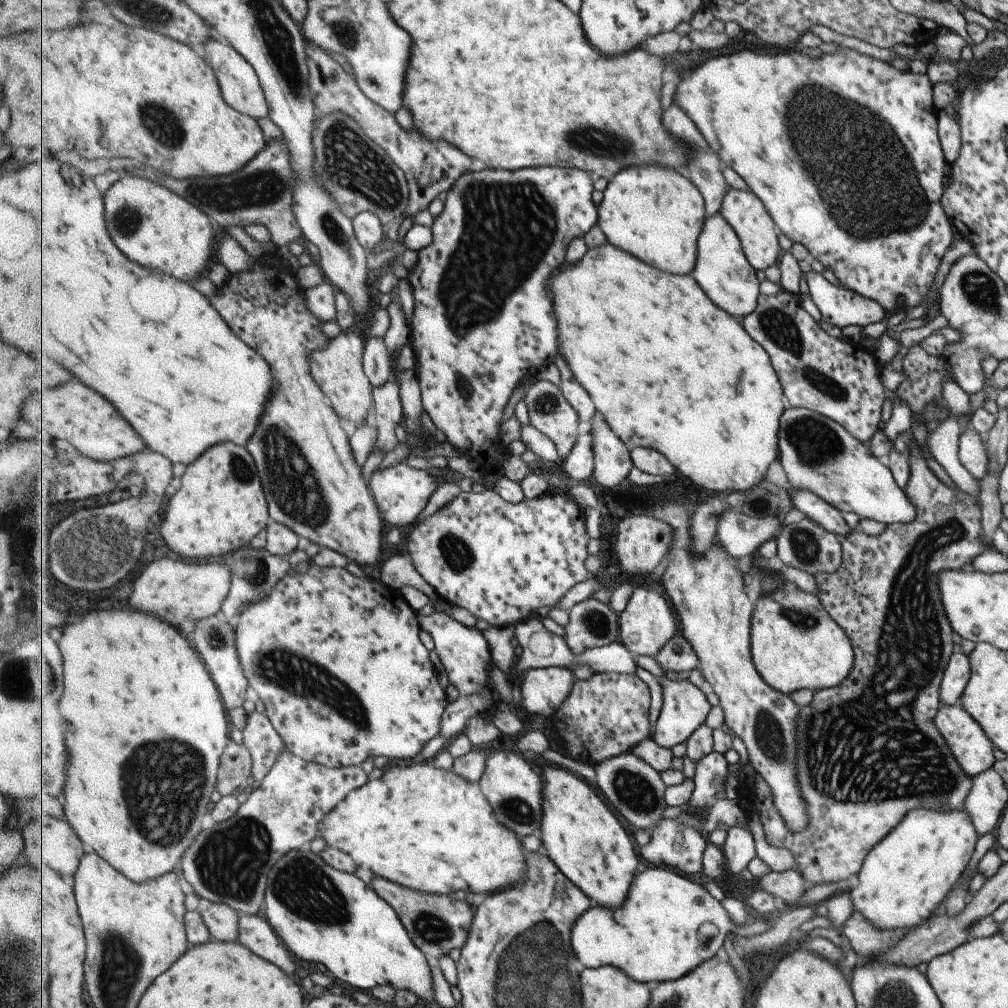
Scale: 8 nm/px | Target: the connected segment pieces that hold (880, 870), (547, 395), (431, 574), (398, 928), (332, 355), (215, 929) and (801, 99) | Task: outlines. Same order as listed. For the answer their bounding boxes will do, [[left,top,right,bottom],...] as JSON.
[[849,808,978,931],[523,379,579,460],[408,489,589,626],[265,844,435,1000],[311,331,374,425],[202,904,241,942],[675,47,953,313]]

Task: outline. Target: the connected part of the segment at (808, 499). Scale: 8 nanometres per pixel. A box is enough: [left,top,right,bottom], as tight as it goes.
[788,486,850,536]

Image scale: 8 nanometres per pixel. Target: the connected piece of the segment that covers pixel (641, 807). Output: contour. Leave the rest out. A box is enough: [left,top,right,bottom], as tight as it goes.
[594,752,667,829]

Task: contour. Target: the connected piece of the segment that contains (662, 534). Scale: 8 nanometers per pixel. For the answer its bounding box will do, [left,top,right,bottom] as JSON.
[615,513,673,576]

